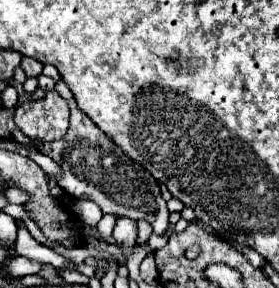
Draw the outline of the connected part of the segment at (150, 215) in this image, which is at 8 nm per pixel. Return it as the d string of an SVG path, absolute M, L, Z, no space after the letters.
M61 88L61 96L69 100L71 108L69 130L65 138L37 146L41 154L47 154L61 166L61 176L57 178L57 184L75 200L93 200L103 214L147 220L153 226L155 234L165 234L169 226L169 210L167 202L161 198L161 190L155 178L141 164L123 154L123 150L103 130L99 130L89 116L85 116L77 108L71 92L67 94Z

